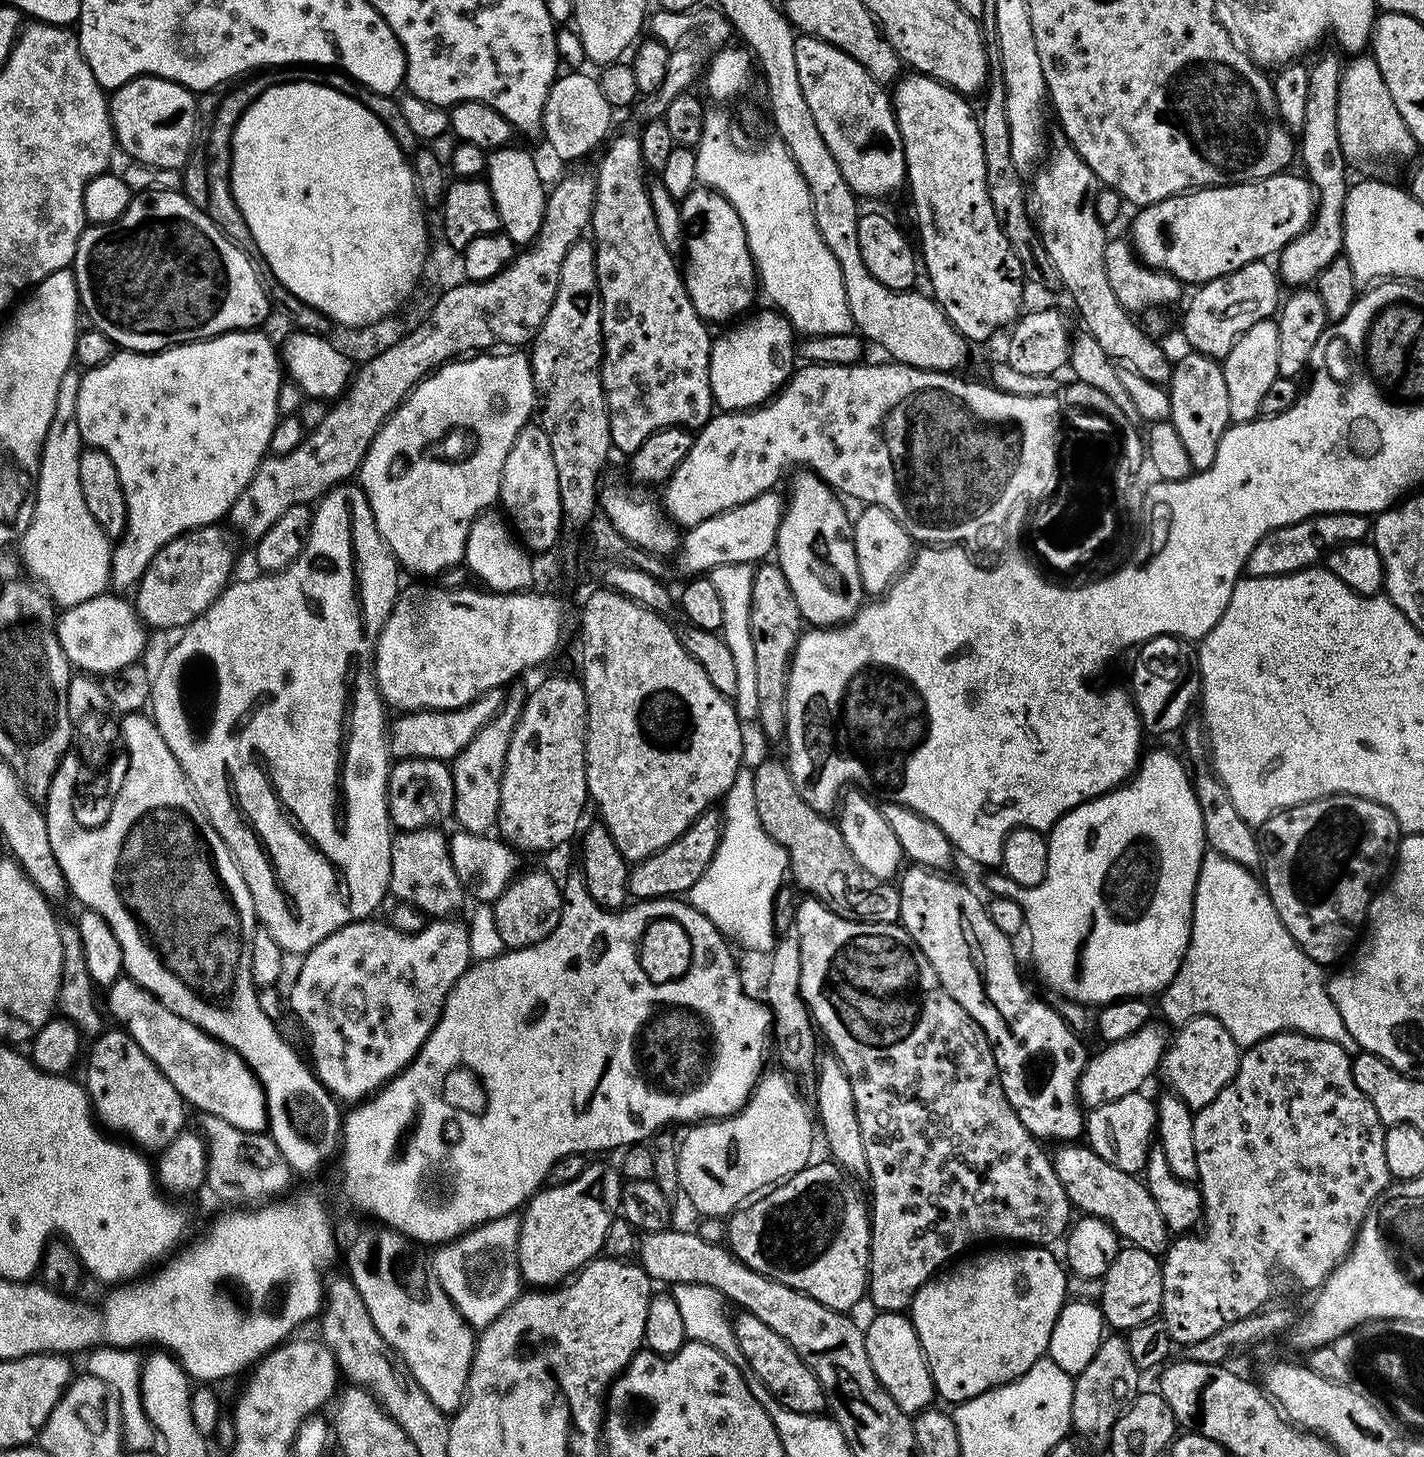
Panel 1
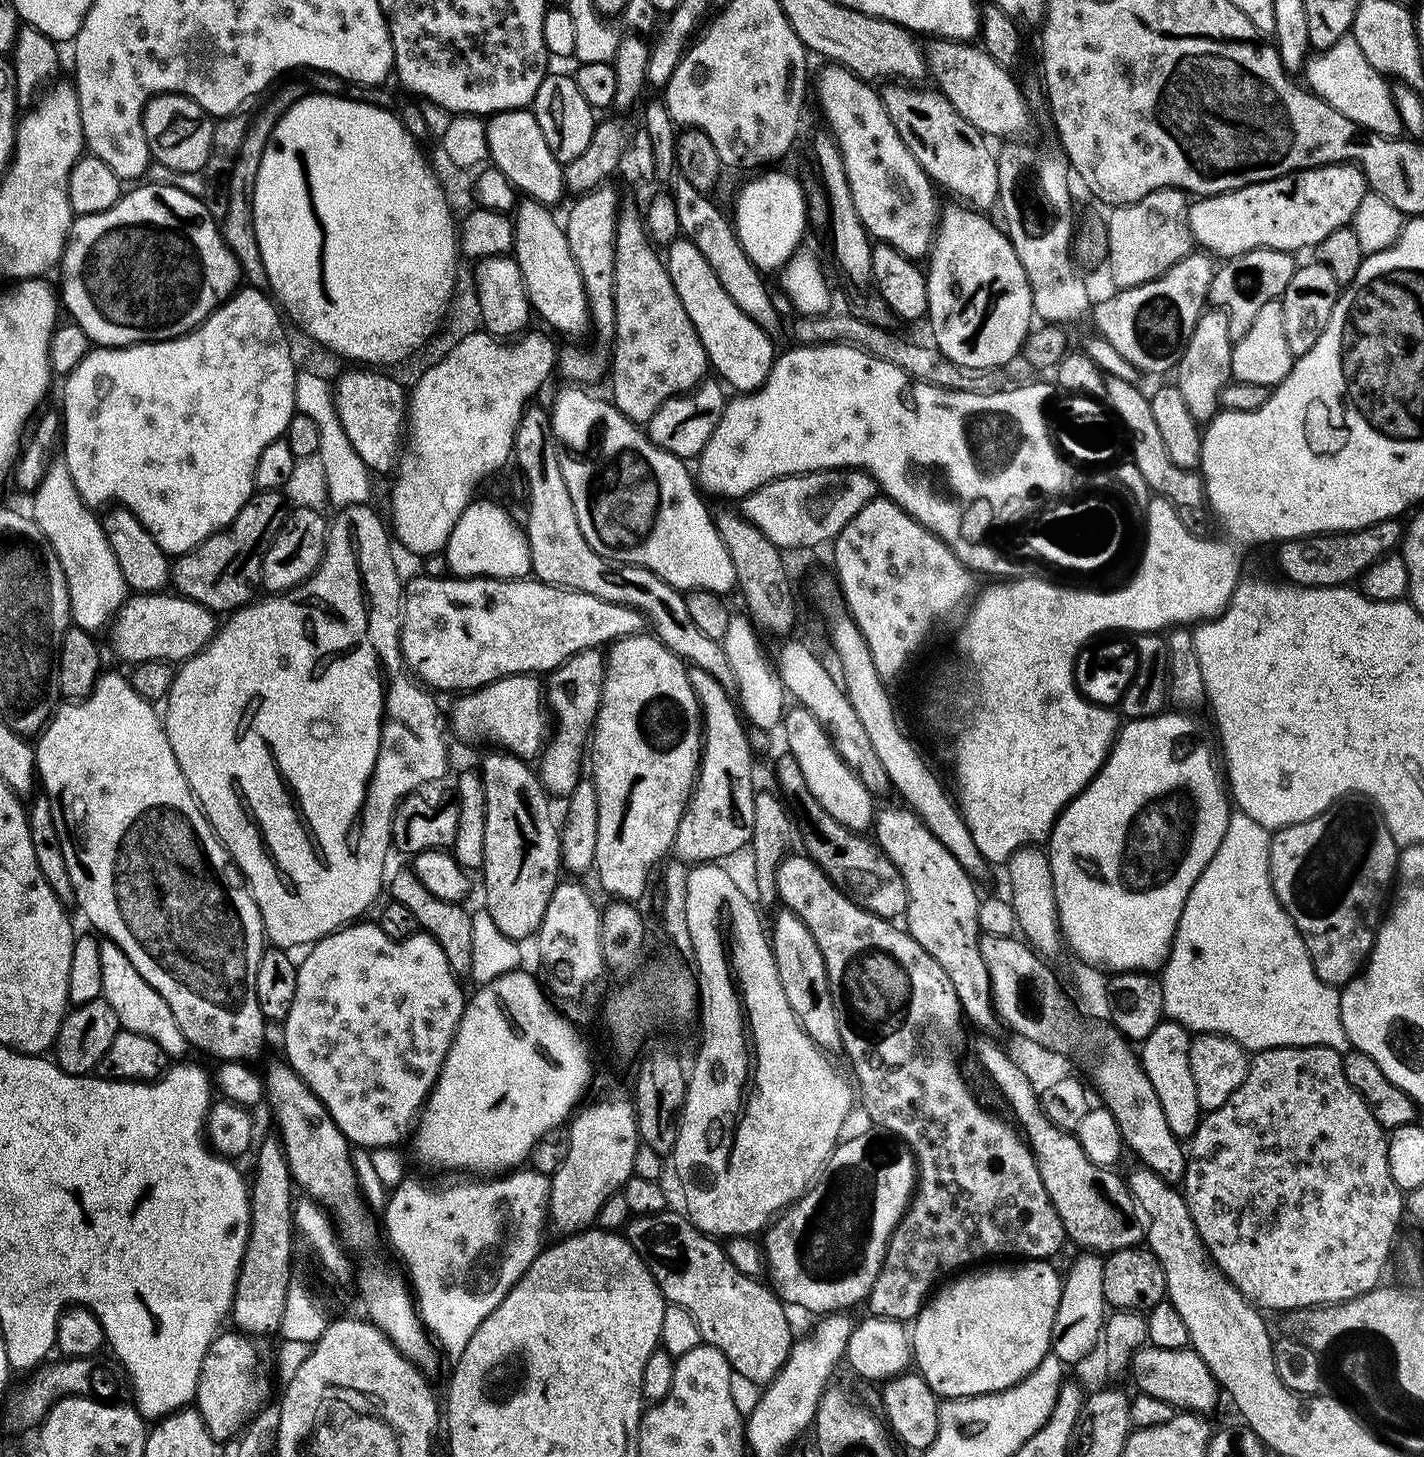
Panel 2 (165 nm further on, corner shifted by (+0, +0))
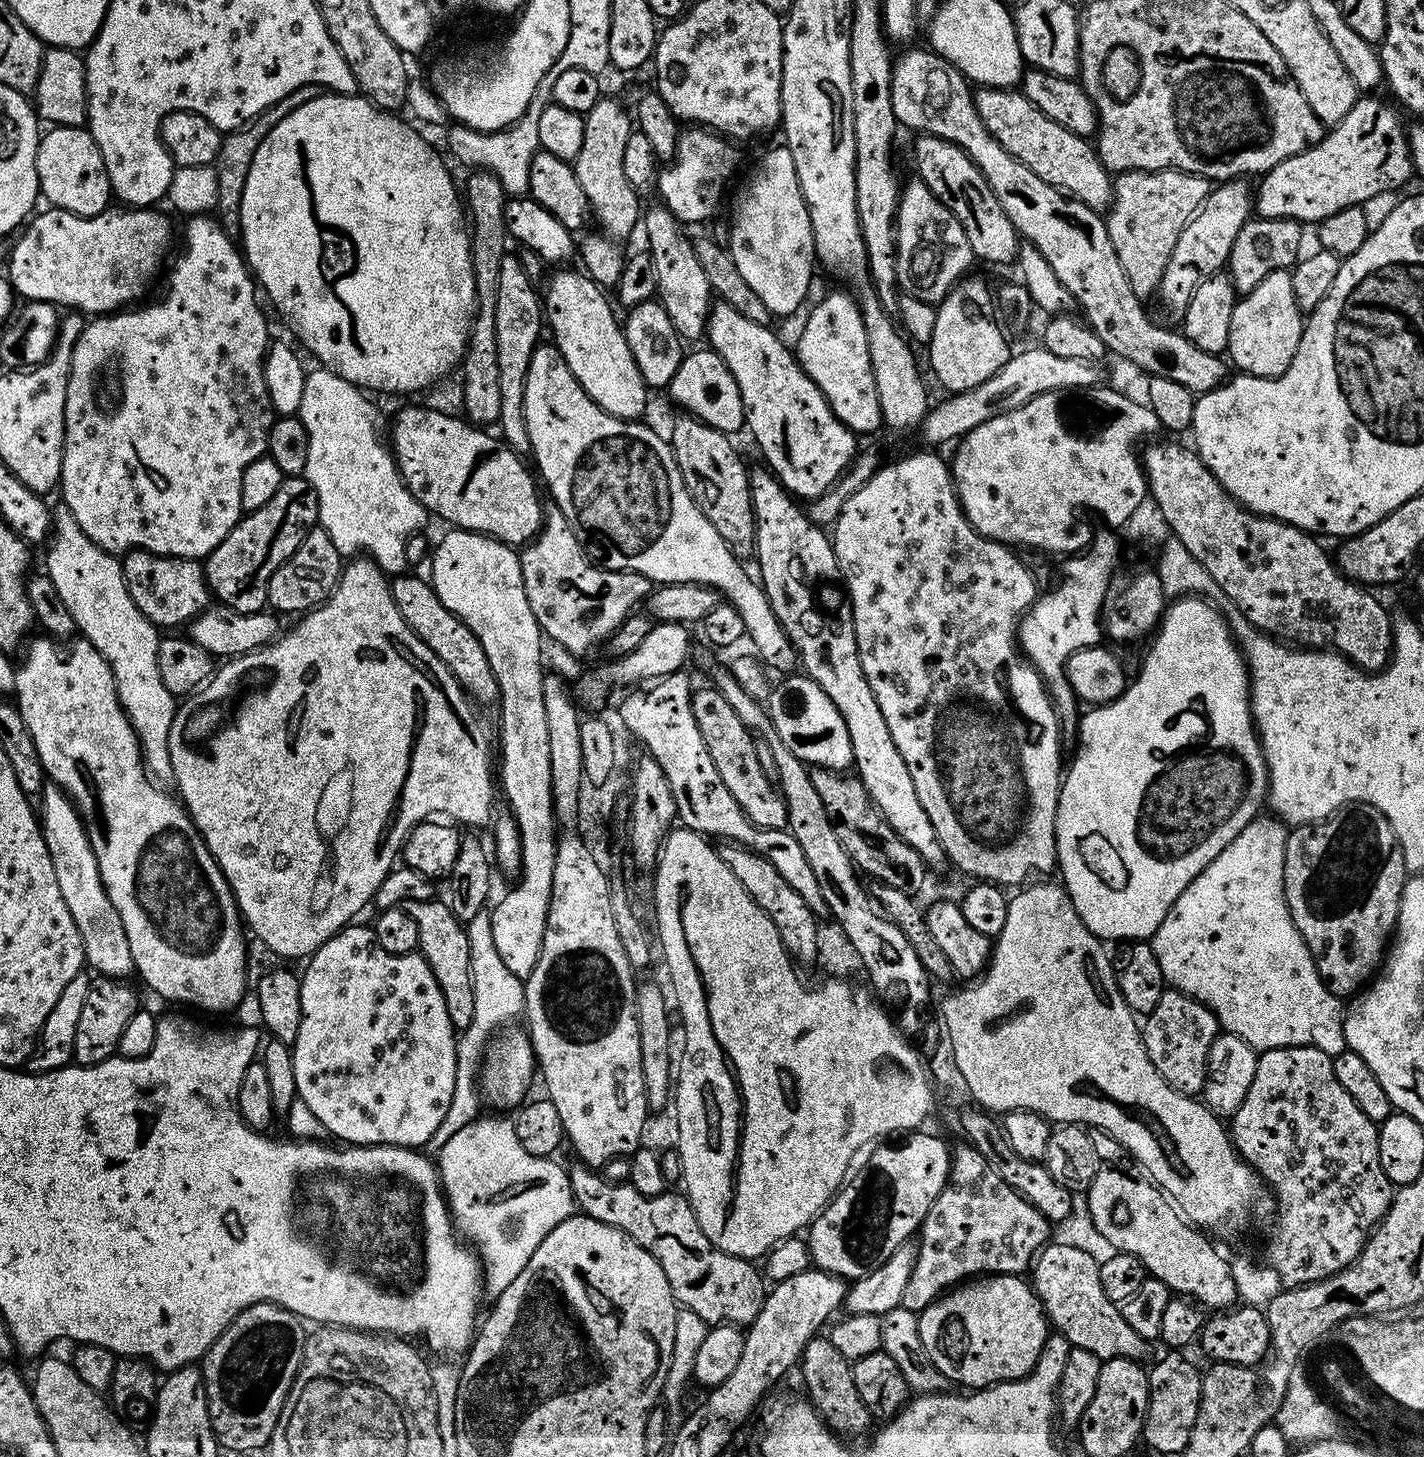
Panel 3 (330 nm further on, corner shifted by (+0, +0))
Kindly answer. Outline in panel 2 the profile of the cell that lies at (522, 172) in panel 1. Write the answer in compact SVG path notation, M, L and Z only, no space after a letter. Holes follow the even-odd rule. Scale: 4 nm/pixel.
M524 198L514 209L516 225L516 246L514 259L522 270L524 285L528 291L528 300L532 311L541 316L552 328L565 332L568 336L580 336L589 331L588 299L582 286L582 274L570 254L570 242L566 242L564 225L551 207L536 200Z

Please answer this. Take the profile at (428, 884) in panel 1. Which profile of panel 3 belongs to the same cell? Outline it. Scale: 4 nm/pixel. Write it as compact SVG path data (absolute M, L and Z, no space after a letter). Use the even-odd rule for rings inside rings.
M443 899L408 900L403 908L418 922L419 955L434 970L434 978L438 978L438 990L442 990L442 998L446 998L446 1014L450 1014L450 1022L458 1030L463 1030L474 1022L474 986L470 970L470 942L468 929L454 914L450 914Z

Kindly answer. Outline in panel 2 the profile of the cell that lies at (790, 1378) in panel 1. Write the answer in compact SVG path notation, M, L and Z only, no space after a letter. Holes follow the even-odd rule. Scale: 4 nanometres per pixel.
M665 1210L653 1216L638 1216L628 1222L626 1238L630 1246L642 1259L650 1274L656 1279L656 1285L668 1304L682 1306L694 1318L703 1343L717 1348L726 1359L733 1373L752 1384L767 1386L782 1370L792 1345L792 1324L788 1321L786 1305L767 1283L755 1276L742 1274L734 1262L730 1262L727 1251L720 1248L713 1237L699 1231L683 1211Z

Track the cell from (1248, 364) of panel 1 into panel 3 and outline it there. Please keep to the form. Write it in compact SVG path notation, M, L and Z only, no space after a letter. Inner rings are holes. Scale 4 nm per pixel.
M1291 271L1266 274L1266 278L1262 278L1254 290L1243 293L1237 299L1234 314L1230 314L1227 359L1233 365L1236 363L1241 373L1249 376L1281 376L1298 350L1305 323L1305 317L1294 298Z

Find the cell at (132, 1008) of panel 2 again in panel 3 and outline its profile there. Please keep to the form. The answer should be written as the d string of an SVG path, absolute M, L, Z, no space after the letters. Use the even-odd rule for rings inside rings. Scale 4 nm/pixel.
M48 782L38 801L38 814L44 841L50 850L50 862L54 862L54 874L58 877L58 890L62 890L62 902L66 902L70 910L74 926L78 926L87 967L104 978L131 977L134 958L130 954L130 938L126 938L122 914L114 910L114 902L110 902L106 894L88 831L84 829L84 821L80 819L75 804L58 785Z

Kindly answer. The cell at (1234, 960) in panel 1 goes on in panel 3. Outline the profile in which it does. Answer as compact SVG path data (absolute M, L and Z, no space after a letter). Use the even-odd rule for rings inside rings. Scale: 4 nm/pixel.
M1261 814L1249 822L1246 830L1242 830L1242 834L1238 834L1238 838L1234 838L1234 842L1230 842L1230 846L1226 846L1226 850L1222 850L1222 854L1218 854L1218 858L1214 858L1214 862L1210 862L1210 866L1206 866L1206 870L1202 870L1202 874L1198 874L1198 878L1194 878L1194 882L1190 882L1186 890L1182 890L1182 894L1178 894L1174 906L1170 906L1166 918L1162 918L1162 926L1158 926L1158 930L1150 937L1150 943L1154 950L1154 958L1158 958L1158 966L1162 966L1165 985L1169 989L1186 994L1205 1004L1214 1013L1216 1021L1227 1035L1241 1036L1249 1046L1257 1050L1310 1046L1334 1058L1346 1048L1342 1004L1338 997L1325 986L1298 926L1294 926L1284 897L1284 851L1288 834L1289 829L1284 821L1272 814Z

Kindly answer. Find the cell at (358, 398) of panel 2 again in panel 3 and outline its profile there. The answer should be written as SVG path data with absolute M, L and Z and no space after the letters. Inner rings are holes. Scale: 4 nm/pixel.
M412 404L409 408L402 409L392 424L392 440L390 436L390 451L396 458L396 468L410 494L414 494L414 498L418 498L418 502L433 517L441 516L442 519L449 520L453 529L480 532L513 546L524 546L535 540L540 525L544 522L544 508L540 504L541 489L537 477L530 468L528 473L527 466L520 461L523 460L521 453L505 444L499 435L491 436L488 433L491 431L459 415L447 416L438 413L432 406L423 407Z

